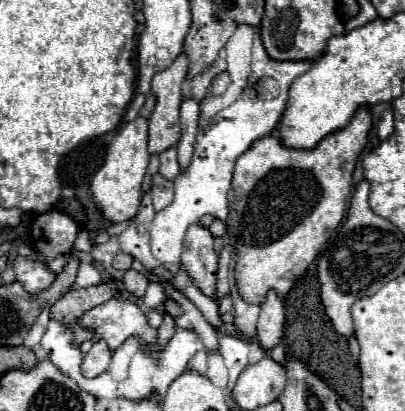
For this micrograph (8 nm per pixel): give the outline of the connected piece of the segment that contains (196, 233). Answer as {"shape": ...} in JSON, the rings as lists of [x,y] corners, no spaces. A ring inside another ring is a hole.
{"shape":[[[193,223],[187,229],[183,243],[181,267],[197,283],[197,287],[215,299],[215,273],[217,273],[217,253],[213,251],[213,235],[201,223]]]}

